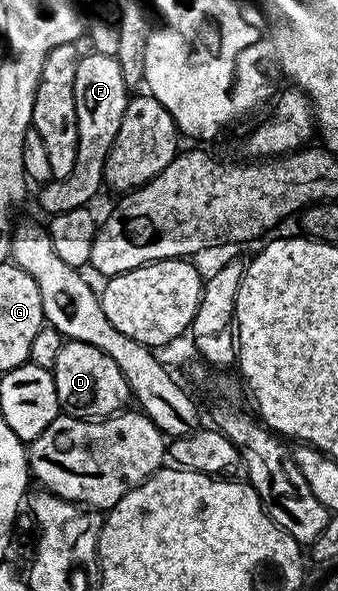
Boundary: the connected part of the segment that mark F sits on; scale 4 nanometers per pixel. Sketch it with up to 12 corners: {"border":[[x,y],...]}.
{"border":[[114,55],[74,73],[82,150],[39,188],[45,216],[88,207],[104,187],[130,86]]}

